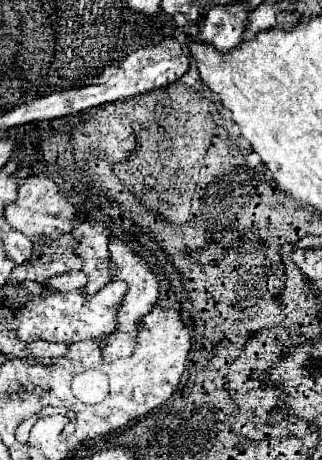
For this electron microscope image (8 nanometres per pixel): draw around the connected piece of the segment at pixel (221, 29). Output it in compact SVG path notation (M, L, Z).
M244 1L226 7L214 7L212 11L208 11L204 27L198 33L196 41L208 43L218 51L226 53L238 45L246 17L248 17L248 9L244 7Z

